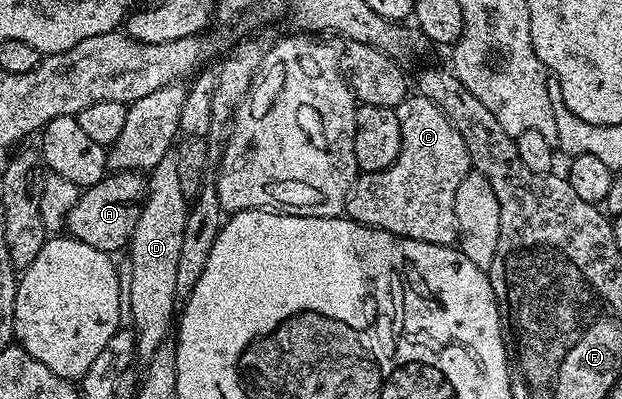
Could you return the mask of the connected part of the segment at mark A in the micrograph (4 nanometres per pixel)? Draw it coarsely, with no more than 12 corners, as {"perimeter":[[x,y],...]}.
{"perimeter":[[111,172],[79,192],[65,232],[125,250],[146,201],[141,172]]}

